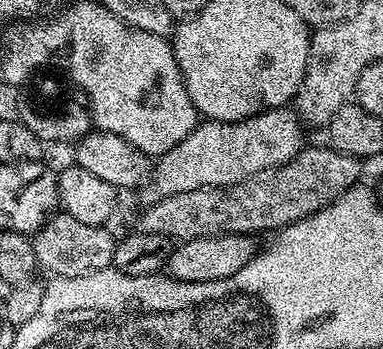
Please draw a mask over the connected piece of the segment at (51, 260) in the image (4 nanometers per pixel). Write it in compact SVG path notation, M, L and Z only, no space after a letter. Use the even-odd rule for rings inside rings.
M61 211L55 212L46 224L33 234L37 264L46 268L54 277L79 277L84 273L95 273L98 269L108 269L114 264L114 246L116 237L109 233L109 228L101 225L80 223L72 215Z

